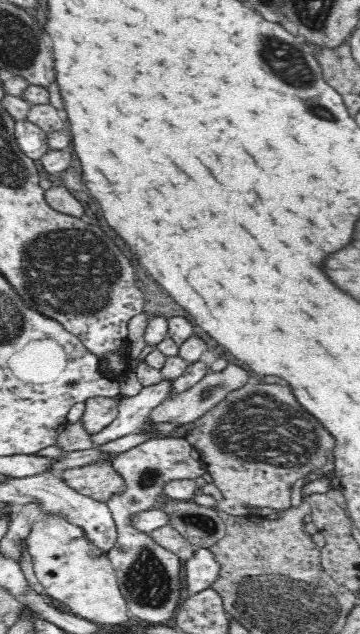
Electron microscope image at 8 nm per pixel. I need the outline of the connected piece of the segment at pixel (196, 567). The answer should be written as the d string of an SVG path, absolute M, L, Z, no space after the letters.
M200 548L186 564L186 589L189 595L210 588L218 577L218 562L210 548Z

